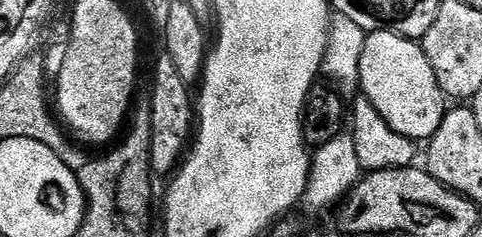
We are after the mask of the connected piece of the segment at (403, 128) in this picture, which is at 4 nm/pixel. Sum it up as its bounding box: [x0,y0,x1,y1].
[358,31,448,143]

